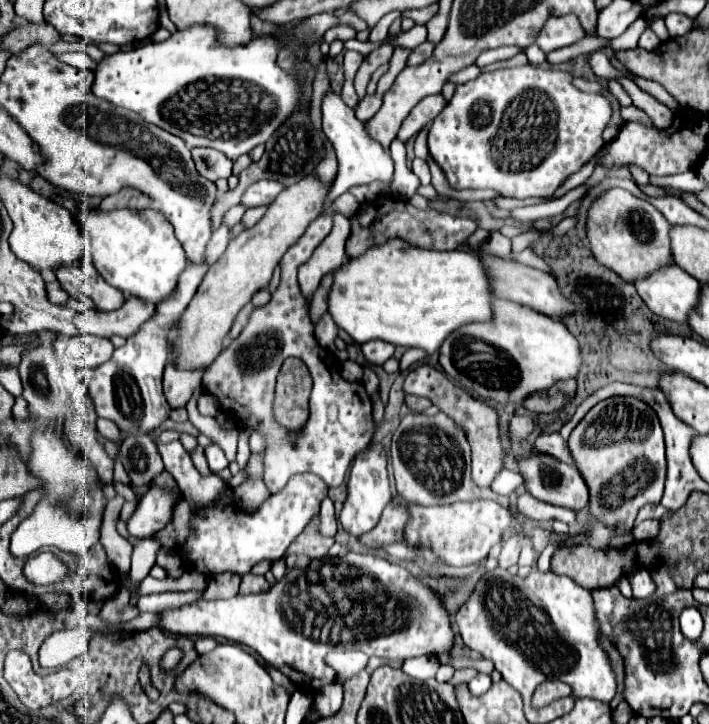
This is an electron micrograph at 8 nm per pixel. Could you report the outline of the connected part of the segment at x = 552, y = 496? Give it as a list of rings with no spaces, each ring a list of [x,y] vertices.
[[[534,449],[528,453],[528,457],[518,459],[518,465],[520,465],[520,473],[524,477],[526,491],[532,493],[536,499],[552,503],[552,505],[560,505],[560,507],[572,507],[574,511],[580,511],[582,507],[588,505],[588,485],[586,485],[584,477],[580,475],[580,471],[576,471],[576,467],[570,467],[570,465],[554,459],[552,455],[538,453]]]

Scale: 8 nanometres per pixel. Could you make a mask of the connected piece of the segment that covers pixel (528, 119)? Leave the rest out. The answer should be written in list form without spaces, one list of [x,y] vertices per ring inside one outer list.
[[[522,65],[522,67],[514,67],[514,69],[500,69],[500,71],[492,71],[492,73],[482,73],[478,75],[474,81],[468,81],[464,85],[458,85],[454,91],[454,97],[450,99],[450,103],[440,111],[440,115],[434,119],[430,133],[428,133],[428,149],[432,159],[440,165],[440,169],[444,171],[448,183],[452,189],[462,191],[462,189],[494,189],[498,191],[502,197],[514,197],[514,199],[528,199],[528,197],[552,197],[554,191],[560,187],[560,183],[570,177],[572,173],[580,171],[602,147],[604,147],[604,129],[608,127],[610,119],[612,119],[612,103],[606,95],[598,95],[598,93],[586,93],[580,91],[574,83],[572,83],[574,75],[562,69],[554,69],[554,67],[540,67],[540,65]]]

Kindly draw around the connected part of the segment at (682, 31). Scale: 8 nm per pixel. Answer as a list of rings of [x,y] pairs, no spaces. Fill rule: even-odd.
[[[666,15],[666,27],[668,27],[668,33],[670,37],[680,37],[680,35],[686,35],[690,31],[690,19],[686,15]]]

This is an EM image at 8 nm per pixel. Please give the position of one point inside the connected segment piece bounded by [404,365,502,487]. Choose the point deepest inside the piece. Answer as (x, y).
(479, 419)

